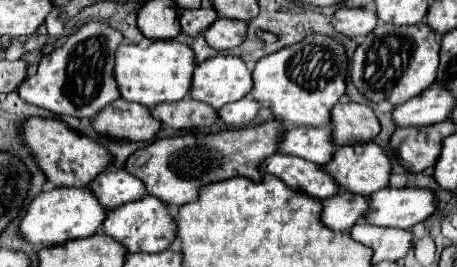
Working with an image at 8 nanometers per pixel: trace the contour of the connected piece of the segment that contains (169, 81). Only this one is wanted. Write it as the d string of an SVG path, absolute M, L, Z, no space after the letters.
M156 40L148 48L140 48L138 44L120 46L116 52L114 76L124 100L154 108L162 102L182 100L192 86L194 68L196 58L194 50L188 44L176 40Z

